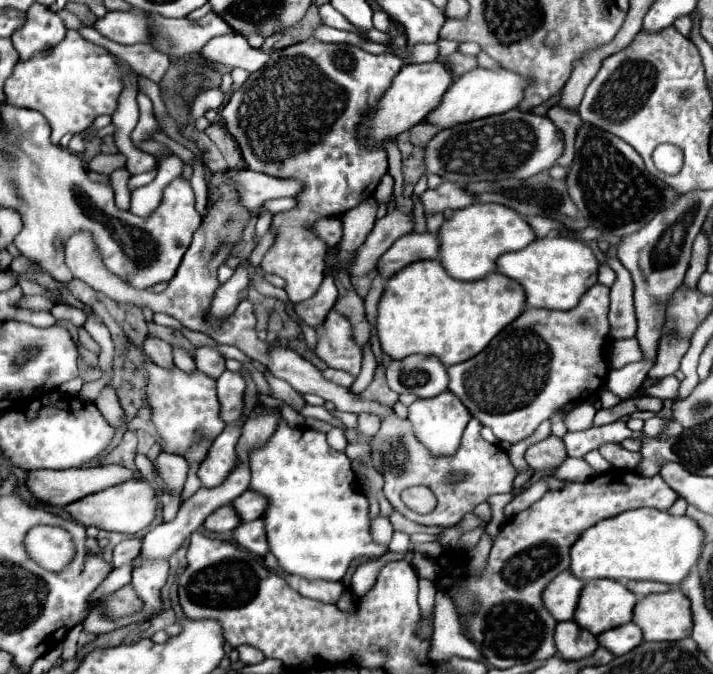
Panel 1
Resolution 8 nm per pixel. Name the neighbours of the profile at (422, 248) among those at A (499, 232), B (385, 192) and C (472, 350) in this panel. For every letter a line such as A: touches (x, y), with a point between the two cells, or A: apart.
A: touches (439, 245)
B: apart
C: touches (413, 263)

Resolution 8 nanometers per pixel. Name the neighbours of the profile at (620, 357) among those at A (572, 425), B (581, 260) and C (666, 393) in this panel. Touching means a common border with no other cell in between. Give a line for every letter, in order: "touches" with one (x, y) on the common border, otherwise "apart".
A: apart
B: apart
C: apart

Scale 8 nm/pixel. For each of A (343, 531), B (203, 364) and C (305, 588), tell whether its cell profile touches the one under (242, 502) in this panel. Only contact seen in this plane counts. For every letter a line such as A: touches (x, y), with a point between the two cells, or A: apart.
A: touches (265, 496)
B: apart
C: apart

